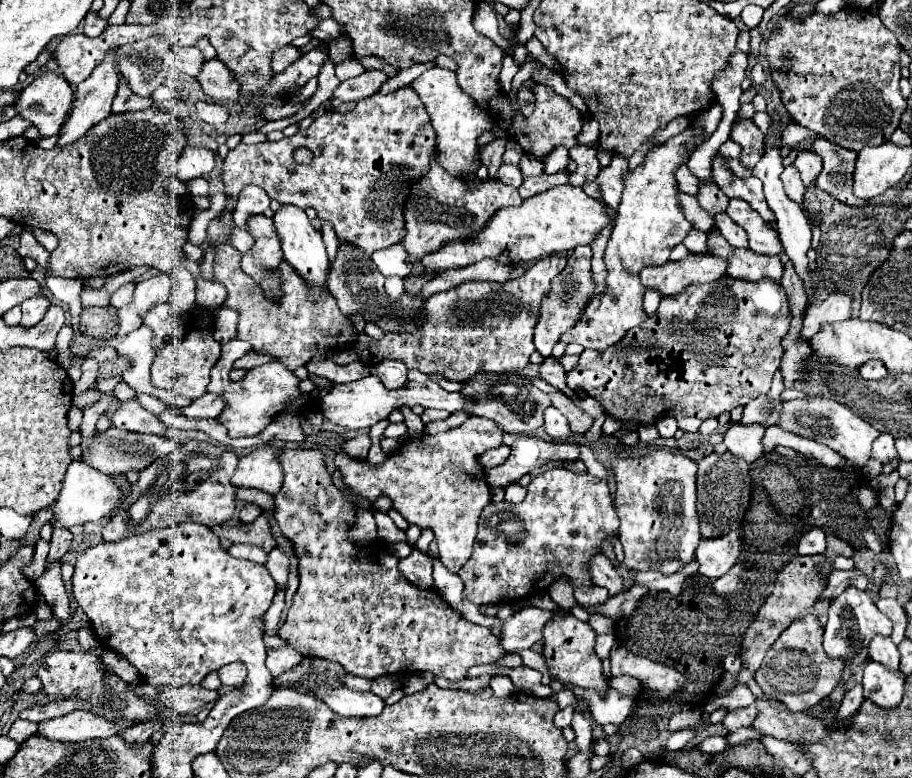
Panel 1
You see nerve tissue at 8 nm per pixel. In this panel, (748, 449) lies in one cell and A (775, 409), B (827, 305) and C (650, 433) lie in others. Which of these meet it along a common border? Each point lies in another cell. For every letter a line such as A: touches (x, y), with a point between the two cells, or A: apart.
A: touches (752, 424)
B: apart
C: apart

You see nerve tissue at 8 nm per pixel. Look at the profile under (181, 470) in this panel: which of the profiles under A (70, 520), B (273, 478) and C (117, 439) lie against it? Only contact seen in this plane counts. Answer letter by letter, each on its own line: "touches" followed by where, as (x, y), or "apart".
A: touches (116, 507)
B: touches (233, 473)
C: touches (159, 457)

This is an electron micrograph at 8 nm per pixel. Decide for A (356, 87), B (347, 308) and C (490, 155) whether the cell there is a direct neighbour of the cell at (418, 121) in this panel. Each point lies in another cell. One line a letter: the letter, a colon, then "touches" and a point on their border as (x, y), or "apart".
A: touches (368, 96)
B: touches (357, 247)
C: apart

